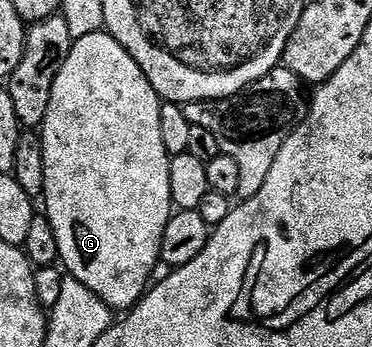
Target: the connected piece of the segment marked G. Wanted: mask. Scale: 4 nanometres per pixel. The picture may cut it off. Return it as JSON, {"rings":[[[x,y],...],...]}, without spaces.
{"rings":[[[106,30],[89,33],[89,37],[74,40],[71,52],[61,65],[61,73],[57,73],[57,81],[53,81],[53,97],[49,101],[49,113],[45,113],[45,121],[41,128],[43,136],[43,152],[45,153],[45,185],[41,196],[47,202],[45,214],[53,225],[53,233],[57,233],[57,249],[59,263],[65,268],[70,278],[81,281],[85,289],[89,289],[105,305],[115,313],[126,313],[147,294],[151,275],[159,262],[161,253],[161,237],[165,237],[165,225],[169,225],[173,214],[173,204],[169,193],[169,165],[171,156],[165,149],[165,141],[161,141],[161,100],[159,94],[149,85],[149,77],[141,73],[141,65],[133,61],[127,52]]]}

